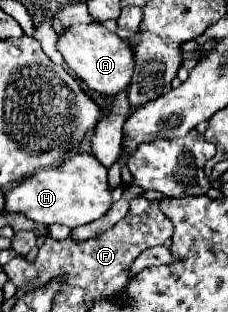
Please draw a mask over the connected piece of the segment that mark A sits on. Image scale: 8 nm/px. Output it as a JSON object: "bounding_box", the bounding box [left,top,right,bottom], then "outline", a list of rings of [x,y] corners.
{"bounding_box":[58,24,132,96],"outline":[[[76,24],[58,36],[58,52],[64,56],[68,68],[90,88],[100,94],[116,96],[120,90],[128,88],[132,78],[132,48],[118,38],[114,32],[106,30],[102,24]]]}

